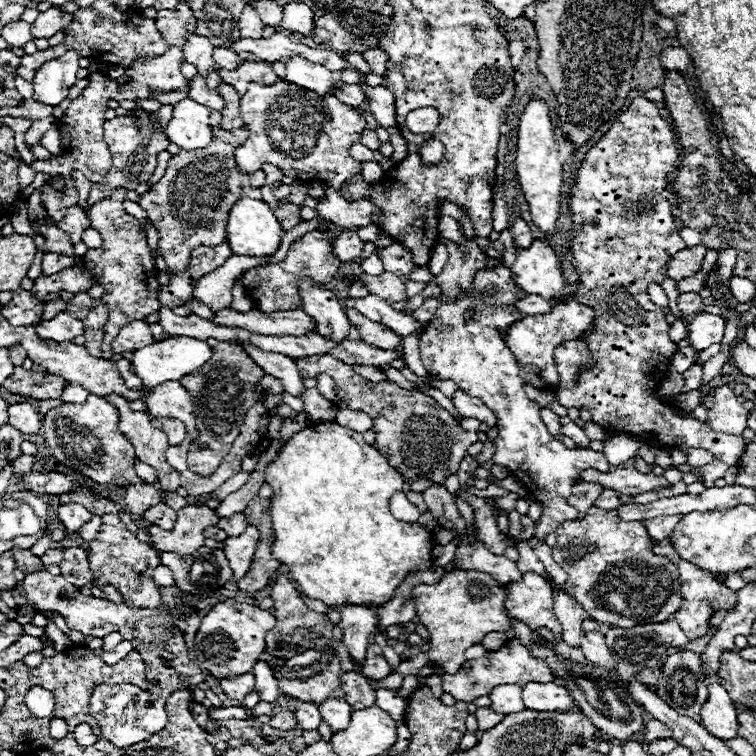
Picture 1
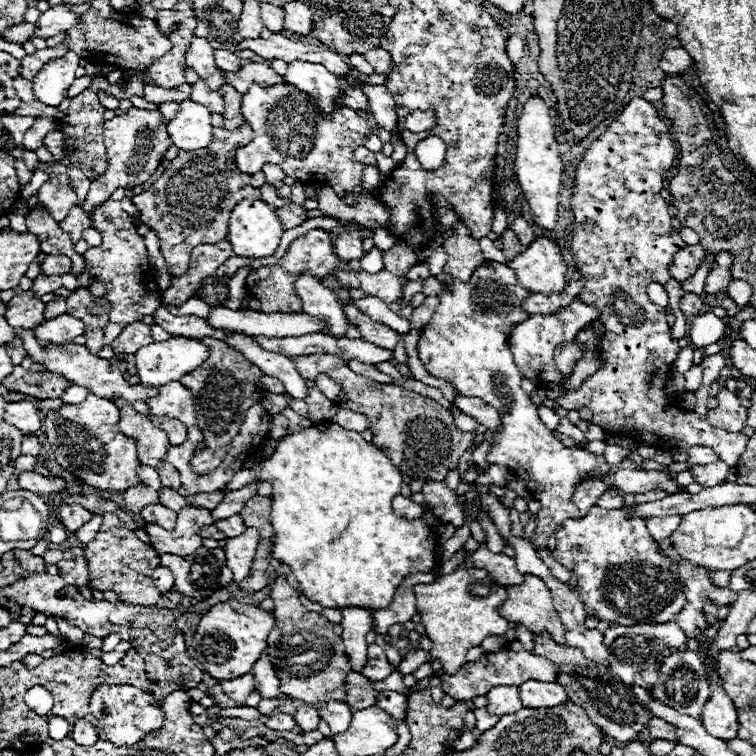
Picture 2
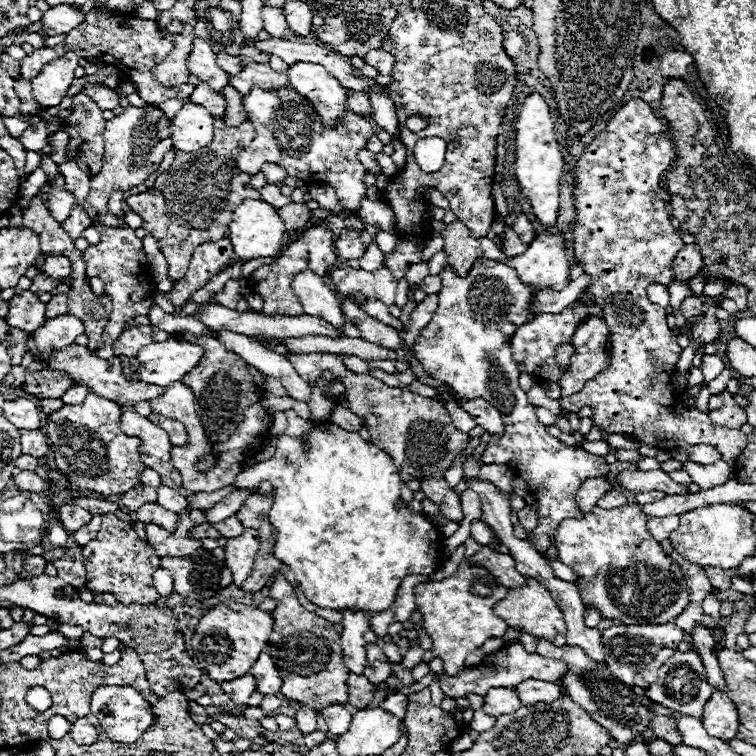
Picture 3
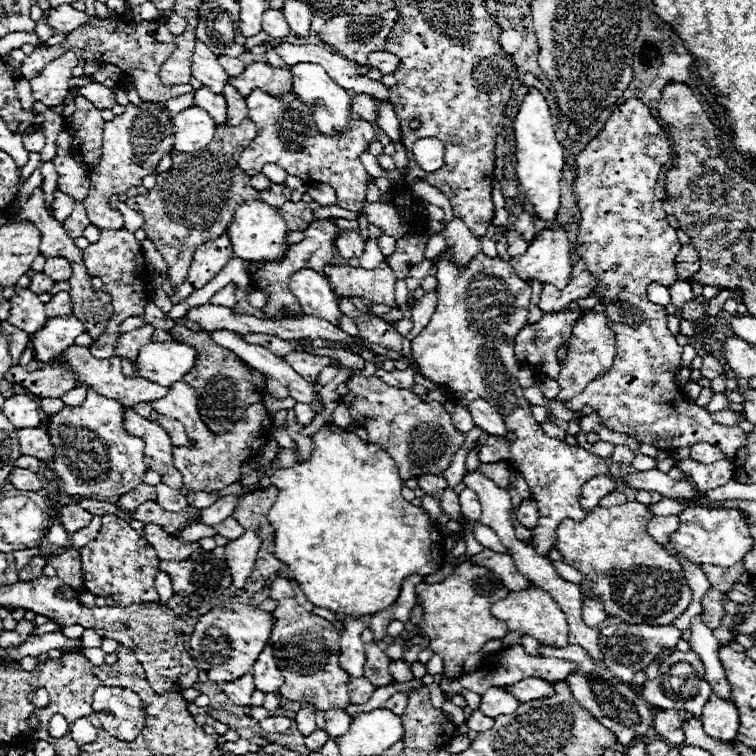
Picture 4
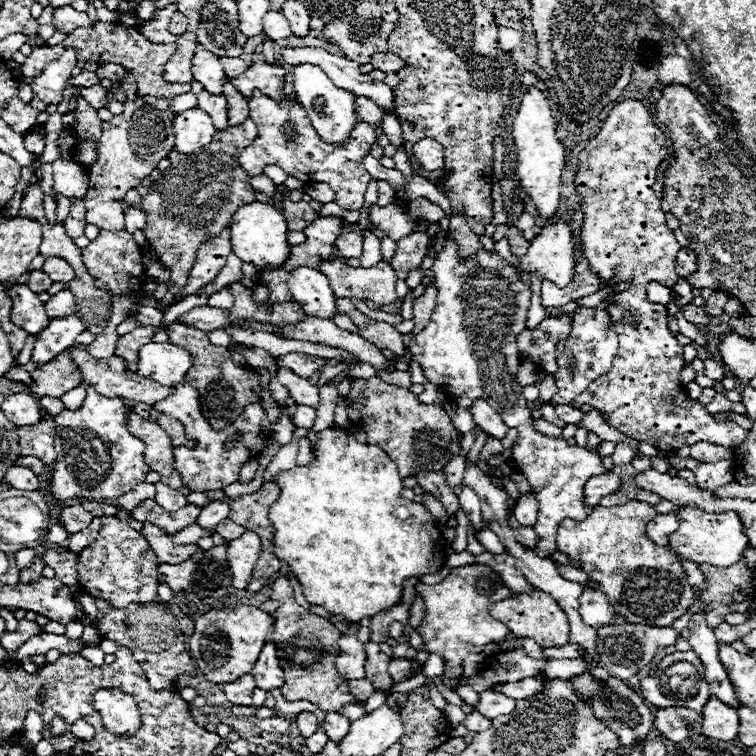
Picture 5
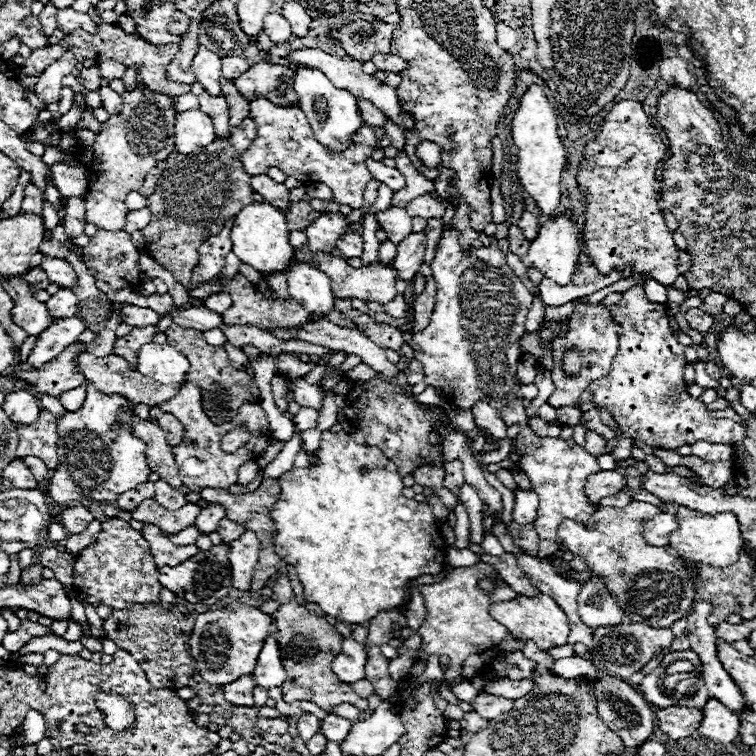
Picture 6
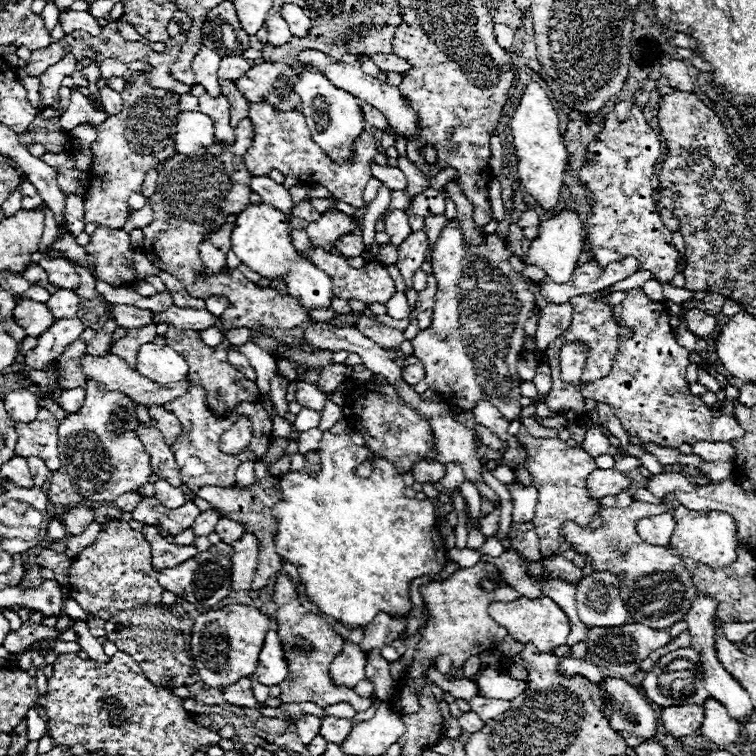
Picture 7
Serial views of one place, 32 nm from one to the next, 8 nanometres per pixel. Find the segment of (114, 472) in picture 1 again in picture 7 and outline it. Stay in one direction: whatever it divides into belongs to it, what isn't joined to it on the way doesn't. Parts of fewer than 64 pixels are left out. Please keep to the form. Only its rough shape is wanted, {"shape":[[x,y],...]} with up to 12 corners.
{"shape":[[86,384],[58,424],[54,504],[112,502],[152,468],[136,404]]}

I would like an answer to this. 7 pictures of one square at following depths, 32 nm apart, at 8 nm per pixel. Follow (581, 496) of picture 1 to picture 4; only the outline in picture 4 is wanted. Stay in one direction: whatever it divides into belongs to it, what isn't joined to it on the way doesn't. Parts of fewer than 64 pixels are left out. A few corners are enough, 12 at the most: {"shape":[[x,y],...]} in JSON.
{"shape":[[594,476],[582,486],[582,508],[592,510],[616,488],[612,476]]}

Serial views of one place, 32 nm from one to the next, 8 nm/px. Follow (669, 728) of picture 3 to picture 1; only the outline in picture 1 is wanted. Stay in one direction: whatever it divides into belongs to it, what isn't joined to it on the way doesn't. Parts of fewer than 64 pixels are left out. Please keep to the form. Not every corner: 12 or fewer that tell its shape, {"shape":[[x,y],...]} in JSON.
{"shape":[[650,720],[644,728],[644,744],[658,738],[670,738],[662,722]]}

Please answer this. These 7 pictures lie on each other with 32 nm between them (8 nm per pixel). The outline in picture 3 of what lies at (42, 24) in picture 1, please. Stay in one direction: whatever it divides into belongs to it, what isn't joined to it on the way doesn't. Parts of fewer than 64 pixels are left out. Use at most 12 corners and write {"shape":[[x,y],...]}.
{"shape":[[68,4],[46,10],[40,22],[48,36],[70,32],[84,14]]}

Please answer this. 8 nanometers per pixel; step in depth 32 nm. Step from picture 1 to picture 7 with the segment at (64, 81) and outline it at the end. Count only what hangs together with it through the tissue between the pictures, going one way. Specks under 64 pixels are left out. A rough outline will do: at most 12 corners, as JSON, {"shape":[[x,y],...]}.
{"shape":[[66,54],[40,76],[40,100],[58,100],[62,80],[76,70],[74,54]]}

